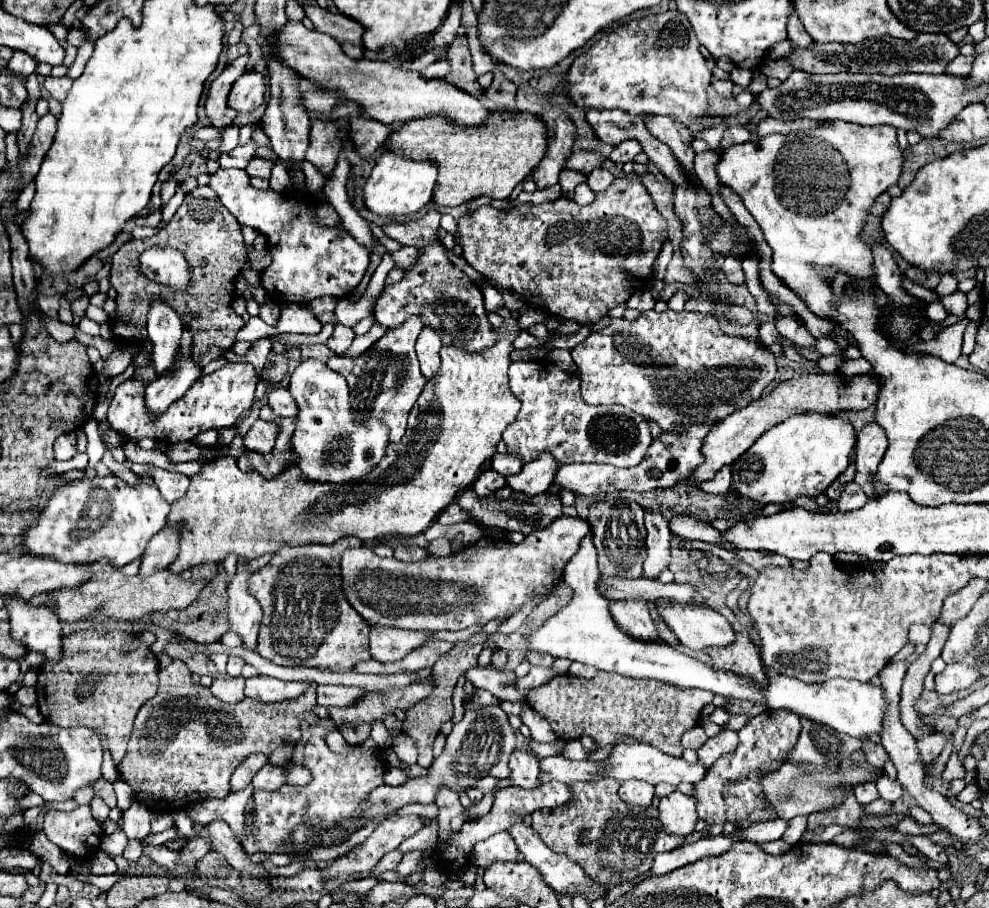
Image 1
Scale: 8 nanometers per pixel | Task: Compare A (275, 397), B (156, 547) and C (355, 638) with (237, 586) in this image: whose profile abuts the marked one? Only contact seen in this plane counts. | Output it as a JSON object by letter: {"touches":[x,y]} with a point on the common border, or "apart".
{"A":"apart","B":"apart","C":{"touches":[261,608]}}

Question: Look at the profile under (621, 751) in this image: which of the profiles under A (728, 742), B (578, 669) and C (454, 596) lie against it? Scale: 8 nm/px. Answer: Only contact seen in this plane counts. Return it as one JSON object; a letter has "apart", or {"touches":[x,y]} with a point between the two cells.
{"A":{"touches":[703,763]},"B":"apart","C":"apart"}

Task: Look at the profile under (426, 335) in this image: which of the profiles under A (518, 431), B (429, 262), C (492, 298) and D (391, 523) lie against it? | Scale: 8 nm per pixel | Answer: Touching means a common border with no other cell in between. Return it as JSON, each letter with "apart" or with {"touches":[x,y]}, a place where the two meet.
{"A":"apart","B":{"touches":[437,332]},"C":"apart","D":{"touches":[439,364]}}

